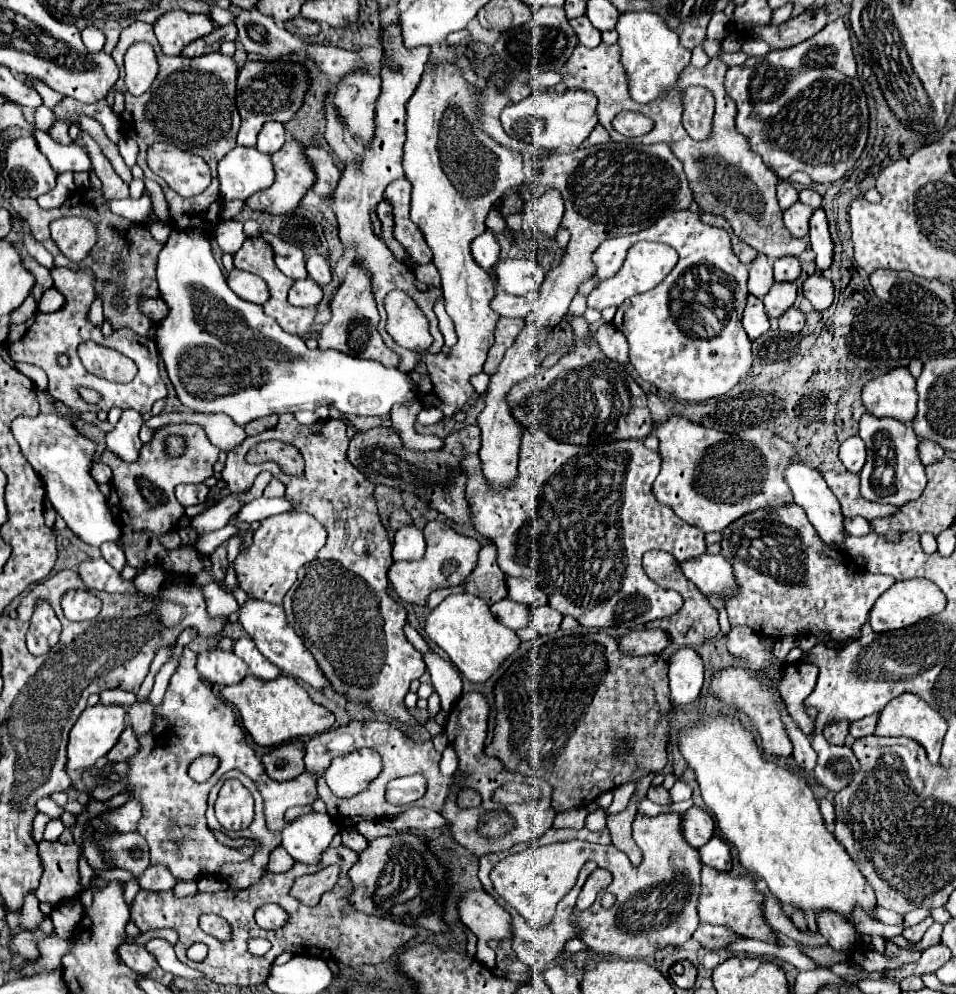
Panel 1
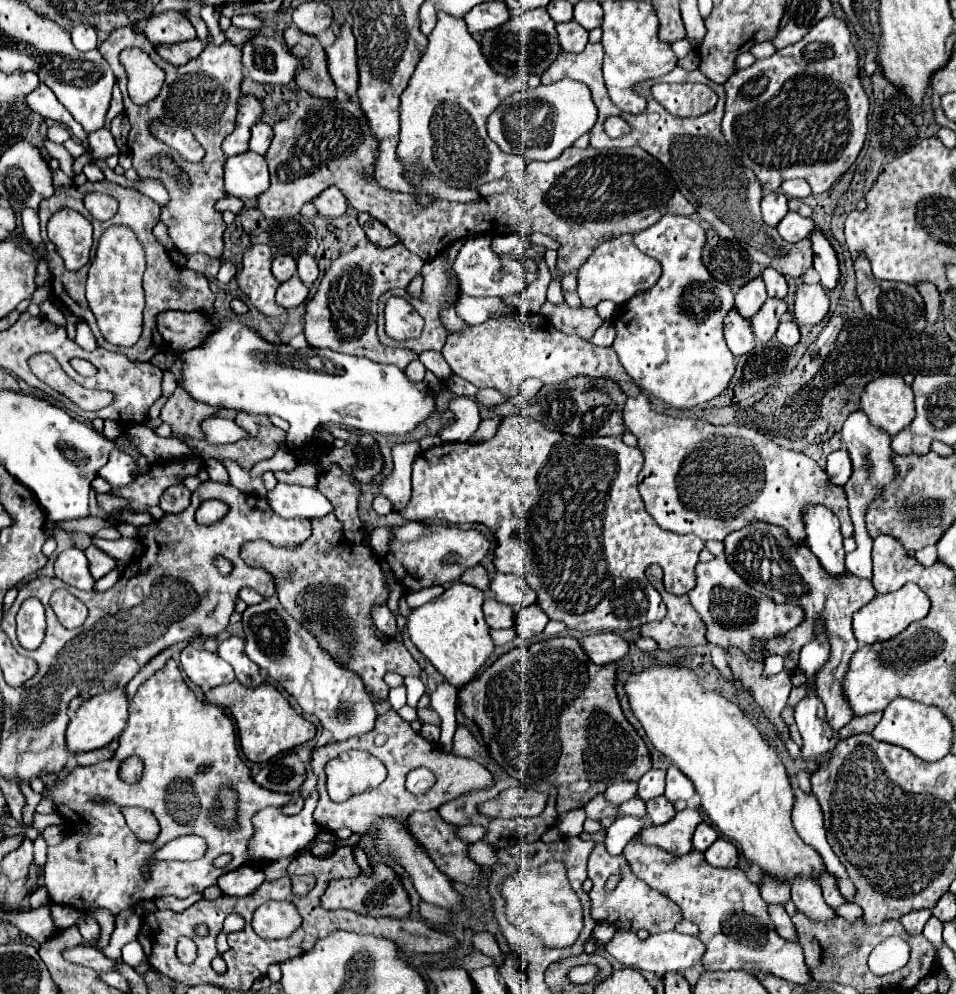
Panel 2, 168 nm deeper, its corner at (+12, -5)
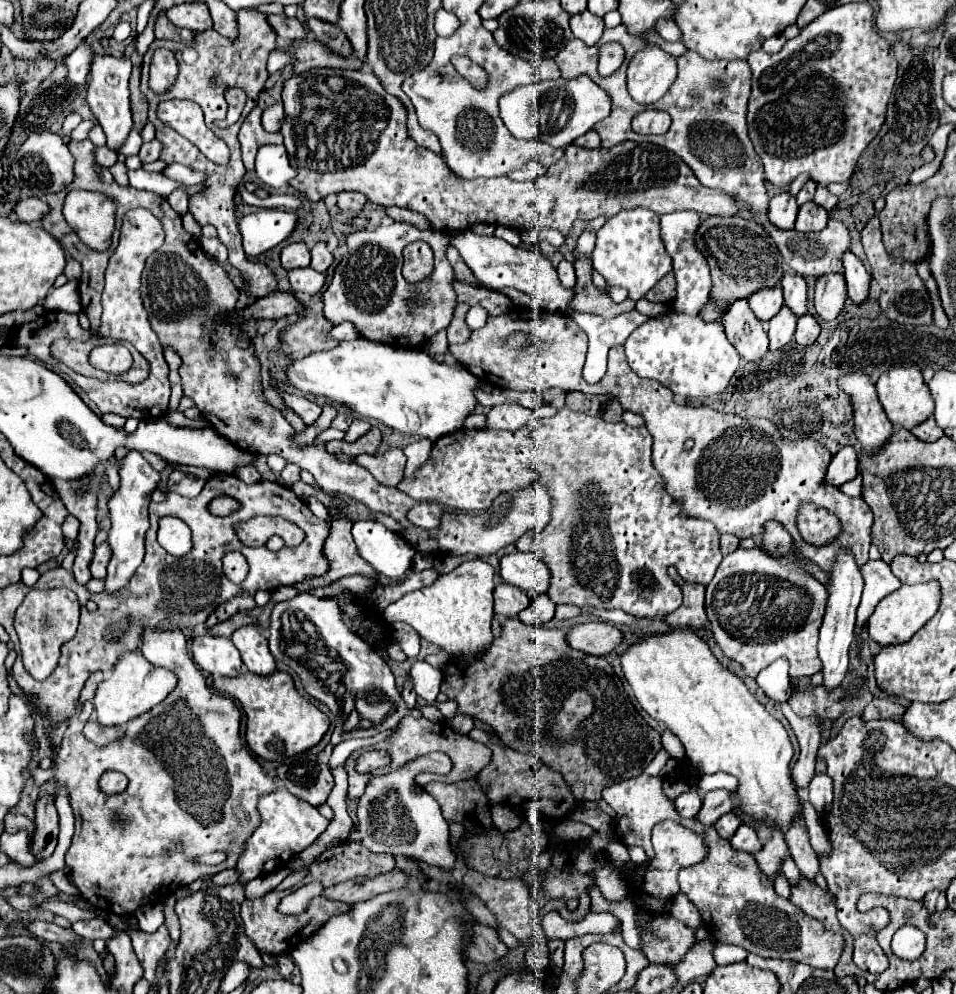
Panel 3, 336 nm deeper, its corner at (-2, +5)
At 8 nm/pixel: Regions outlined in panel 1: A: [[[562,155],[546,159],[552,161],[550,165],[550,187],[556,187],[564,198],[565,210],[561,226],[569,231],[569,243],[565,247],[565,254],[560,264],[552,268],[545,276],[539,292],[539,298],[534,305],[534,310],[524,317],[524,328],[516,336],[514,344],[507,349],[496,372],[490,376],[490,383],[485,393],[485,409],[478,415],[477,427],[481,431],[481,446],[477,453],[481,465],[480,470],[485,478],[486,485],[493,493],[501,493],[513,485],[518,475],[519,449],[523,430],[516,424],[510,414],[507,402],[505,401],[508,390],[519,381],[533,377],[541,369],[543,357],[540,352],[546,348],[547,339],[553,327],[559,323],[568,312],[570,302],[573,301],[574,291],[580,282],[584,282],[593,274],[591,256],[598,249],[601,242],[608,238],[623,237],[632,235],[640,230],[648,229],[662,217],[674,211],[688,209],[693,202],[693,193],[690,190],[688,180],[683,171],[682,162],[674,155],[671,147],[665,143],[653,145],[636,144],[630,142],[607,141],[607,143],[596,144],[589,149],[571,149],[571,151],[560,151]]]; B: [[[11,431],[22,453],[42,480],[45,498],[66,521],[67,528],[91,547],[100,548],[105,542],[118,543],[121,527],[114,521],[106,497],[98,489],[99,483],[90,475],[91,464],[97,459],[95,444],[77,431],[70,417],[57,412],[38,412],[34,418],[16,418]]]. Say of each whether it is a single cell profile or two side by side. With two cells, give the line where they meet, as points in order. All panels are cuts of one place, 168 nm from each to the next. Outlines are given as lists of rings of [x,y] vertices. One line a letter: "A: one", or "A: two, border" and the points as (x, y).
A: one
B: one

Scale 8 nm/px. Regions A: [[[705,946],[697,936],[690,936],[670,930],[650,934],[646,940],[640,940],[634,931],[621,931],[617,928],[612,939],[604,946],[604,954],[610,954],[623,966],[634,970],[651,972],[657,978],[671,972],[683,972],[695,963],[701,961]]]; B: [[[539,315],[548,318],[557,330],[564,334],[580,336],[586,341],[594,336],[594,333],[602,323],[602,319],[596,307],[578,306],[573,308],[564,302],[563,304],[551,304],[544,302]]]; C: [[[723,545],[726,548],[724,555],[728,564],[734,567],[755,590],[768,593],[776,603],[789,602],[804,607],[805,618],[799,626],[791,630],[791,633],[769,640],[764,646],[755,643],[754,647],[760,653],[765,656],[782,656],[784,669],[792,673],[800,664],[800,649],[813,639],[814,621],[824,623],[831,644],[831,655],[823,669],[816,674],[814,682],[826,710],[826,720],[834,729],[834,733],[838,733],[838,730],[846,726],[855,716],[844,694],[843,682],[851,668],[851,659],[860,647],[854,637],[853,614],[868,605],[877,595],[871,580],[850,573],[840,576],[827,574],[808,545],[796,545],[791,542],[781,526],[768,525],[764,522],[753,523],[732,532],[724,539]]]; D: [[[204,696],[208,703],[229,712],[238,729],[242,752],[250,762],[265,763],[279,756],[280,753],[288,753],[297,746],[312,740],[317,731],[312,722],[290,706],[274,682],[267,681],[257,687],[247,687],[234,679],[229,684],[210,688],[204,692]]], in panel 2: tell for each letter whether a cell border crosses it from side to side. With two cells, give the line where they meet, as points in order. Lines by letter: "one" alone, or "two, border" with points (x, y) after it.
A: one
B: one
C: one
D: one

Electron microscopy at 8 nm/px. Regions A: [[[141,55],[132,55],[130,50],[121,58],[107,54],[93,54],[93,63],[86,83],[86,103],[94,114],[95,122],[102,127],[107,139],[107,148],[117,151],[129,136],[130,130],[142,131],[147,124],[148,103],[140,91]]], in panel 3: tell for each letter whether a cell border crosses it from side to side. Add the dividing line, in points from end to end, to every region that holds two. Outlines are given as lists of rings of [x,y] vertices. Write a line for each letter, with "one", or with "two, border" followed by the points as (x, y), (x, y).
A: two, border (133, 55), (130, 58), (132, 68), (128, 80), (133, 126)

